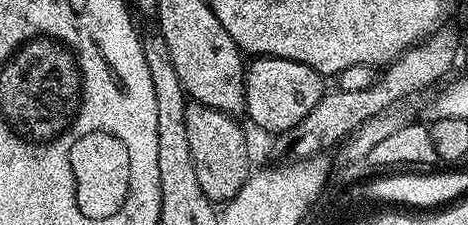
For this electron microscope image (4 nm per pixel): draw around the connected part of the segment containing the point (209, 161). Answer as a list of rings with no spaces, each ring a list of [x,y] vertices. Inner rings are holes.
[[[187,103],[184,122],[188,125],[188,147],[192,149],[192,162],[196,165],[196,179],[204,194],[215,202],[229,202],[250,177],[250,148],[246,145],[246,132],[233,116],[212,106]]]

